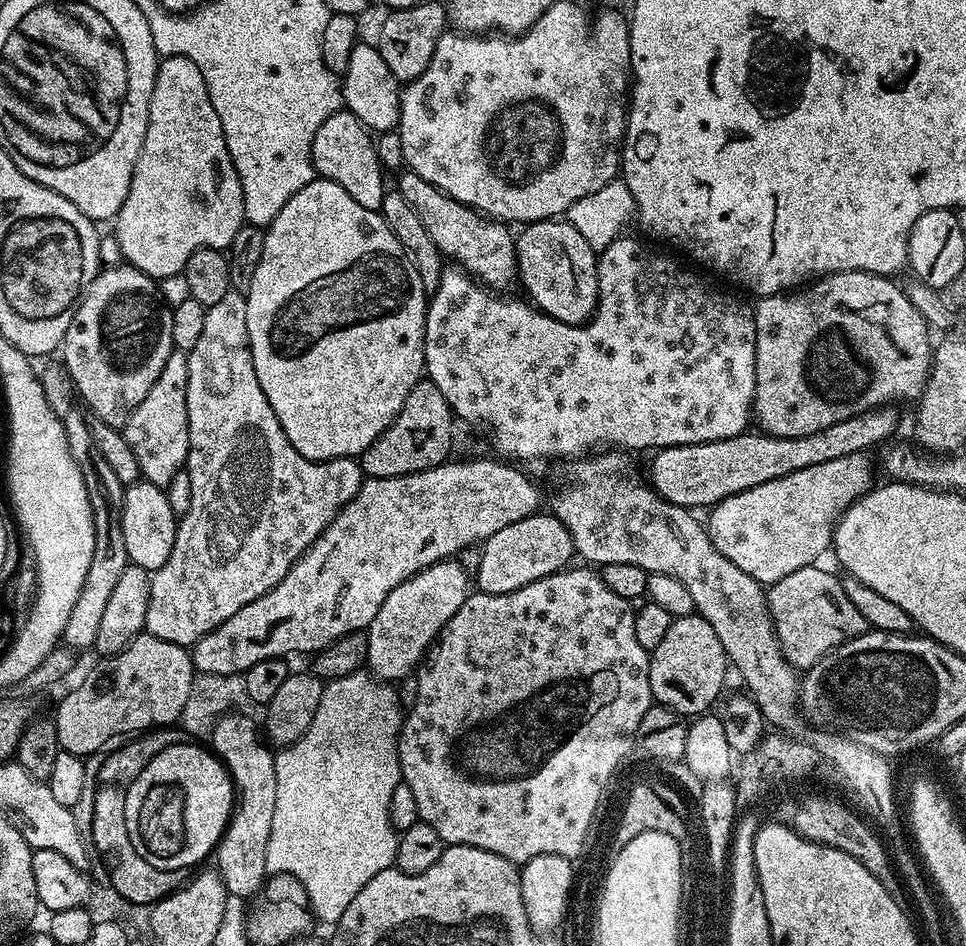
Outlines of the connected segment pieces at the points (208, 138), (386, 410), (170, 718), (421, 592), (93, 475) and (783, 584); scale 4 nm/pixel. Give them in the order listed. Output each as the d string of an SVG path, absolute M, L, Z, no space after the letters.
M165 56L159 61L154 94L150 94L150 118L142 154L134 166L126 202L122 202L114 218L120 255L132 267L159 282L168 276L181 275L194 250L228 249L234 242L234 234L238 234L245 223L242 182L238 182L238 170L234 170L222 122L218 122L218 110L214 110L214 102L210 102L206 82L190 58Z
M323 178L311 180L282 210L278 210L278 218L267 225L262 246L262 258L258 262L258 270L254 270L254 282L250 282L250 290L246 294L246 330L248 345L252 351L254 374L258 374L258 386L262 386L262 394L266 394L266 402L274 410L282 430L286 430L286 438L290 438L290 446L302 454L302 458L311 460L346 460L359 458L376 439L398 418L406 398L410 398L410 390L425 375L424 371L424 317L428 315L428 300L422 286L422 278L418 278L418 270L408 261L398 238L386 226L384 217L374 210L366 210L366 206L358 206L338 182L330 182Z
M141 634L119 656L106 656L97 661L81 678L80 685L61 698L54 711L58 742L63 751L88 758L115 736L127 737L157 726L172 726L181 719L194 683L192 654L185 645Z
M456 558L440 560L437 564L431 564L430 567L416 572L406 582L394 586L390 594L386 594L386 602L378 606L374 622L370 622L366 629L366 668L376 679L385 682L403 682L409 679L433 647L440 631L444 629L445 622L458 614L458 606L462 606L462 602L466 602L470 594L470 572L460 562Z
M73 406L64 417L66 430L66 446L70 446L70 458L82 470L82 478L86 482L86 494L90 498L90 510L94 518L94 558L90 558L90 570L86 570L86 582L82 582L82 590L78 594L78 602L74 602L74 610L70 610L70 618L66 621L66 630L62 640L73 650L91 649L98 638L98 625L102 613L110 599L110 593L122 570L130 563L126 554L126 542L122 539L122 502L126 485L118 482L114 470L102 458L102 450L98 450L98 442L94 442L94 434L88 425L88 416L80 408Z
M821 566L794 570L778 583L767 589L768 612L780 640L780 648L788 663L797 670L807 670L816 665L823 656L839 644L853 640L855 636L869 631L866 618L846 598L846 590L840 585L841 577L831 576Z

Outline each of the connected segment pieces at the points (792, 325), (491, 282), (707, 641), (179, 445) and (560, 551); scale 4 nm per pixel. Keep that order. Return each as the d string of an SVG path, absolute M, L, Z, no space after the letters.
M831 272L831 274L829 274L829 275L828 275L828 276L822 276L822 277L819 277L819 279L817 279L817 280L816 280L816 281L815 281L815 282L812 282L812 283L809 283L809 284L808 284L808 285L807 285L807 286L804 286L804 287L801 287L801 288L800 288L800 289L799 289L799 290L789 290L789 291L787 291L787 292L775 292L775 293L774 293L774 295L773 295L773 296L762 296L762 297L759 297L759 299L757 299L757 300L756 300L756 301L755 301L755 303L756 303L756 304L754 304L754 311L755 311L755 314L756 314L756 317L755 317L755 318L754 318L754 326L755 326L755 327L756 327L756 393L755 393L755 394L754 394L754 398L753 398L753 399L752 399L752 414L753 414L753 417L754 417L754 420L755 420L755 423L757 423L757 422L758 422L758 423L760 423L760 425L758 425L758 428L759 428L759 431L760 431L760 432L761 432L761 433L764 433L764 434L767 434L767 435L770 435L770 436L781 436L781 437L782 437L782 438L802 438L802 437L803 437L803 436L805 436L805 435L806 435L806 434L818 434L818 430L826 430L826 426L834 426L834 422L846 422L846 418L854 418L854 417L855 417L855 416L857 416L857 415L858 415L858 414L862 414L862 413L863 413L863 412L869 412L869 410L870 410L870 409L871 409L871 408L879 408L879 407L881 407L881 406L888 406L888 405L891 405L891 404L892 404L892 403L893 403L893 402L900 402L900 401L896 401L896 400L912 400L912 401L911 401L911 402L916 402L916 401L919 401L919 399L920 399L920 396L921 396L921 395L923 395L923 393L924 393L924 388L925 388L925 387L927 387L927 385L928 385L928 374L929 374L929 372L930 372L930 371L931 371L931 369L932 369L932 353L933 353L933 351L934 351L934 340L931 340L931 338L930 338L930 337L928 337L928 335L930 335L930 329L929 329L929 326L928 326L928 324L927 324L927 322L926 322L926 321L924 321L924 318L923 318L923 316L922 316L922 314L920 314L920 313L919 313L919 312L918 312L918 310L916 310L916 309L915 309L915 308L914 308L914 306L913 306L913 305L912 305L912 304L911 304L911 302L910 302L910 300L909 300L909 298L907 298L907 296L906 296L906 294L905 294L905 293L904 293L904 290L903 290L903 287L901 287L901 285L900 285L900 284L899 284L899 283L897 283L897 284L895 284L895 283L896 283L896 282L897 282L897 281L896 281L896 280L895 280L895 279L892 279L892 278L889 278L889 277L886 277L886 276L875 276L875 275L874 275L874 274L870 274L870 273L869 273L869 272Z
M410 170L401 171L399 176L398 191L402 198L406 198L406 202L410 202L414 214L422 218L422 226L426 226L430 238L434 238L434 246L438 246L441 256L455 262L473 280L480 281L489 290L508 290L504 288L517 283L516 241L513 233L508 233L501 221L490 220L474 209L467 208Z
M695 614L675 617L648 661L653 701L685 718L705 715L711 709L708 707L719 698L724 679L730 673L728 655L722 650L722 642L718 642L718 634L714 634L706 618Z
M172 351L170 358L166 358L166 366L162 366L162 374L158 374L158 382L150 386L150 394L138 402L122 429L126 442L130 442L130 450L134 450L134 458L138 458L141 477L162 489L167 489L174 474L188 463L190 426L186 414L186 386L189 378L188 353Z
M541 510L532 516L527 516L522 518L518 522L510 522L510 526L502 526L502 530L498 530L498 534L490 534L490 538L485 540L482 547L479 549L480 552L480 561L476 564L476 572L474 568L474 584L479 591L490 594L491 596L497 596L498 594L510 594L511 592L517 592L522 590L526 586L530 586L530 582L538 582L542 578L546 578L550 574L555 572L562 572L565 568L569 567L573 563L574 553L576 547L574 542L570 538L570 530L566 530L566 526L562 526L562 522L554 515L549 514L547 511Z

